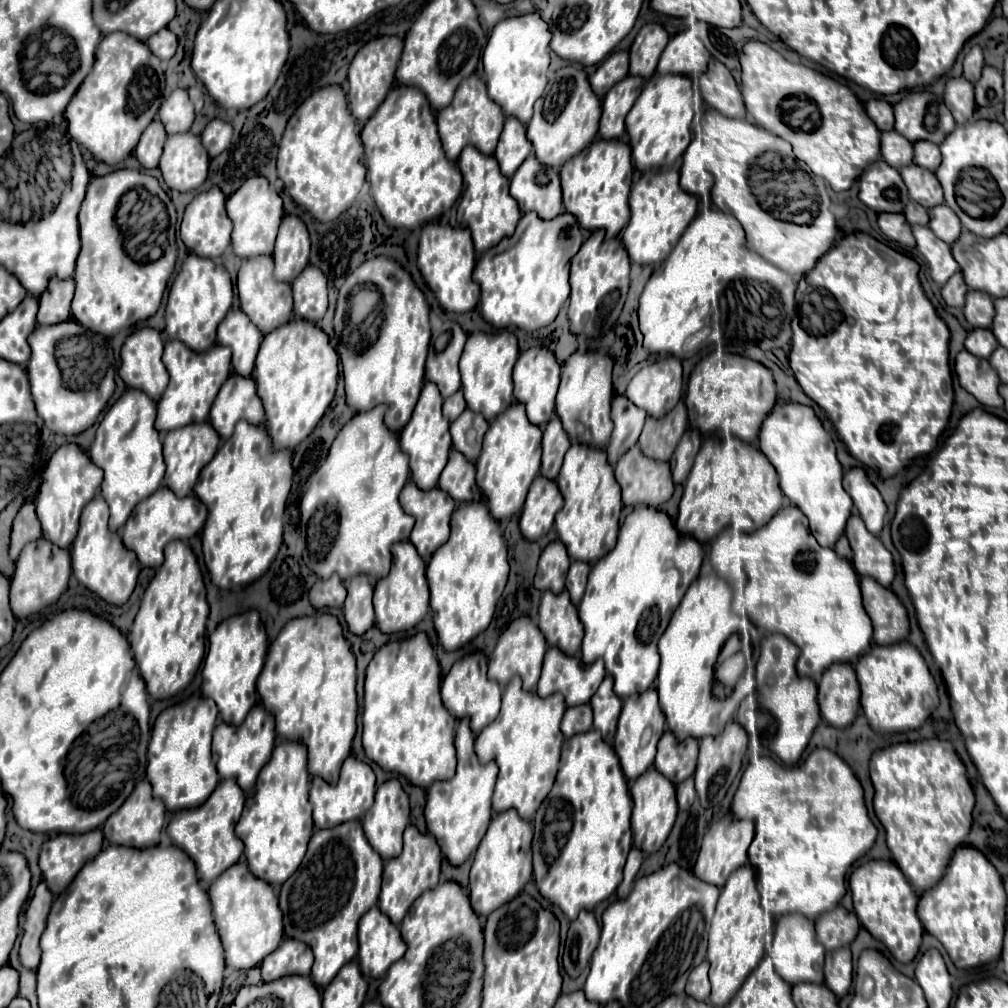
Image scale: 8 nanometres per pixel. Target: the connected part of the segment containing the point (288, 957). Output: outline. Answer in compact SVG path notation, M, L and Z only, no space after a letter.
M286 938L272 954L268 954L262 962L262 980L274 982L288 974L310 974L314 956L312 950L294 938Z

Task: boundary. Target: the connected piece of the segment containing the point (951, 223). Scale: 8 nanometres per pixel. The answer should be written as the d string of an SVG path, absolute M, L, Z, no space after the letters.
M940 204L930 210L928 226L940 240L944 240L950 246L952 246L952 242L956 242L956 238L960 238L960 232L962 232L960 218L956 218L956 214L946 204Z

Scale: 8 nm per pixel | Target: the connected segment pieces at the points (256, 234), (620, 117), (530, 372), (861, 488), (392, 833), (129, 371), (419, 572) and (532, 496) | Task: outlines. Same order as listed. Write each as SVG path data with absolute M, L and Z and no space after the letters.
M250 178L242 184L240 190L236 190L228 202L226 202L226 212L228 218L234 224L234 232L232 232L232 248L234 254L240 258L254 258L254 256L272 256L274 250L274 240L280 228L280 222L284 218L284 210L282 210L282 200L280 196L270 188L266 178Z
M628 76L626 80L618 82L604 100L604 110L600 118L600 138L602 140L618 140L626 132L624 118L628 110L634 106L640 90L644 86L644 78Z
M528 348L526 352L522 352L514 366L512 384L514 384L514 398L516 402L524 404L528 420L536 426L546 426L554 416L556 390L560 384L560 364L556 362L554 354L548 348Z
M852 468L844 476L844 488L852 496L854 508L858 510L860 518L864 520L870 534L880 536L884 518L886 518L886 504L874 484L868 480L862 468Z
M388 780L376 790L376 802L362 820L370 846L382 860L396 858L402 850L402 834L410 820L408 794L398 780Z
M142 328L126 338L122 346L120 378L128 388L144 390L152 400L160 400L168 386L168 372L162 364L164 342L158 330Z
M398 542L392 548L392 570L386 578L378 580L374 590L374 610L376 610L376 626L384 634L406 632L414 628L426 616L430 608L430 590L426 582L426 564L418 556L412 542Z
M536 476L524 510L520 514L520 532L526 540L534 542L538 538L542 538L554 524L554 516L562 506L562 494L558 492L556 482L544 478L544 476Z

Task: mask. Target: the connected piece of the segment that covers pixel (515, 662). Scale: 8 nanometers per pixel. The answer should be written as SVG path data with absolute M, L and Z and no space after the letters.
M518 618L514 620L504 634L500 636L490 660L488 660L488 676L500 684L500 688L504 688L514 676L520 676L524 682L524 690L534 692L536 682L540 678L540 670L542 670L542 662L544 662L544 654L546 654L548 646L546 646L546 638L540 634L538 626L530 620L530 618Z

